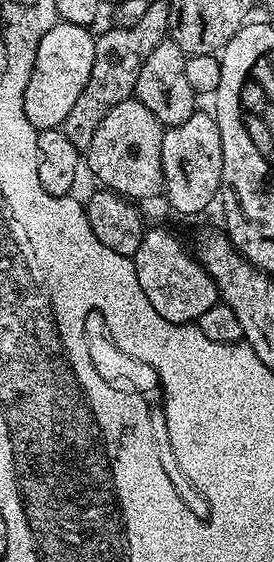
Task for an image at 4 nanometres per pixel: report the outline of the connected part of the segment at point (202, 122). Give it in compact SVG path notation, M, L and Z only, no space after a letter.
M204 109L197 110L196 114L191 115L186 121L182 121L182 125L174 125L165 130L162 137L162 173L164 174L164 189L162 192L163 198L168 198L168 203L180 215L196 215L199 211L204 211L213 202L217 202L220 194L220 182L222 181L222 133L218 133L218 125L215 118L211 114L208 115Z

